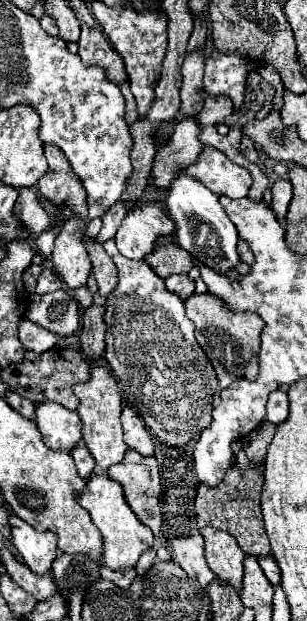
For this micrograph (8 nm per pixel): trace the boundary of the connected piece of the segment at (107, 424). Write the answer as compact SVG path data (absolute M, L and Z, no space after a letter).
M90 364L90 378L84 384L76 384L72 386L74 394L80 400L78 406L78 414L82 418L84 424L84 442L90 450L90 454L94 456L98 468L108 470L114 462L120 462L124 458L126 452L126 444L122 438L122 424L120 424L120 412L122 412L122 398L118 394L118 384L114 380L114 376L100 364Z

